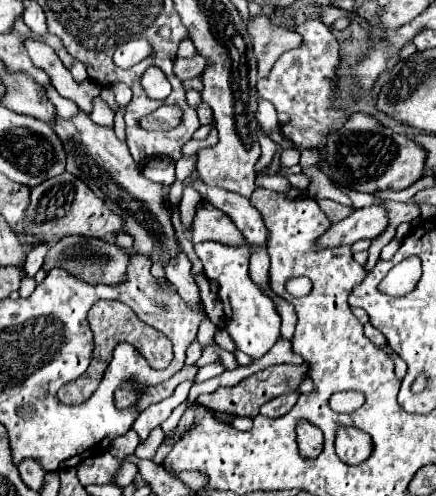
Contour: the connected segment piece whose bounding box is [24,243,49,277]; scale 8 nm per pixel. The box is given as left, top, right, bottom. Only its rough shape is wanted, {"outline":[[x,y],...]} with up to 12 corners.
{"outline":[[49,246],[30,249],[24,266],[28,276],[41,269]]}

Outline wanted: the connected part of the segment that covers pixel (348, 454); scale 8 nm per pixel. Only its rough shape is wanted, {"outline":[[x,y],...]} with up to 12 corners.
{"outline":[[339,427],[335,449],[341,461],[359,465],[373,441],[361,429]]}

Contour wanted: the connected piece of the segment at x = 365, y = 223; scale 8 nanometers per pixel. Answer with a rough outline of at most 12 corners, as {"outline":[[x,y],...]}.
{"outline":[[371,205],[333,223],[319,247],[375,239],[389,225],[387,209]]}

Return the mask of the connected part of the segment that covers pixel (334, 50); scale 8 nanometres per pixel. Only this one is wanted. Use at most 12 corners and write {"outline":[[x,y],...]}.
{"outline":[[321,21],[297,27],[257,92],[279,127],[317,149],[345,115],[331,109],[339,43]]}

